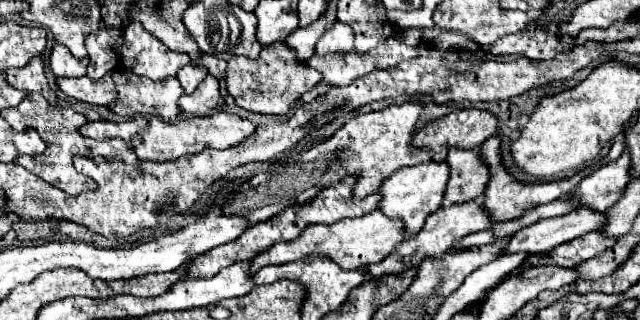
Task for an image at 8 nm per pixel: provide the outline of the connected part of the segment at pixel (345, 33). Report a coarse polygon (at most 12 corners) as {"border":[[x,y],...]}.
{"border":[[336,22],[316,44],[318,56],[354,48],[350,26]]}

